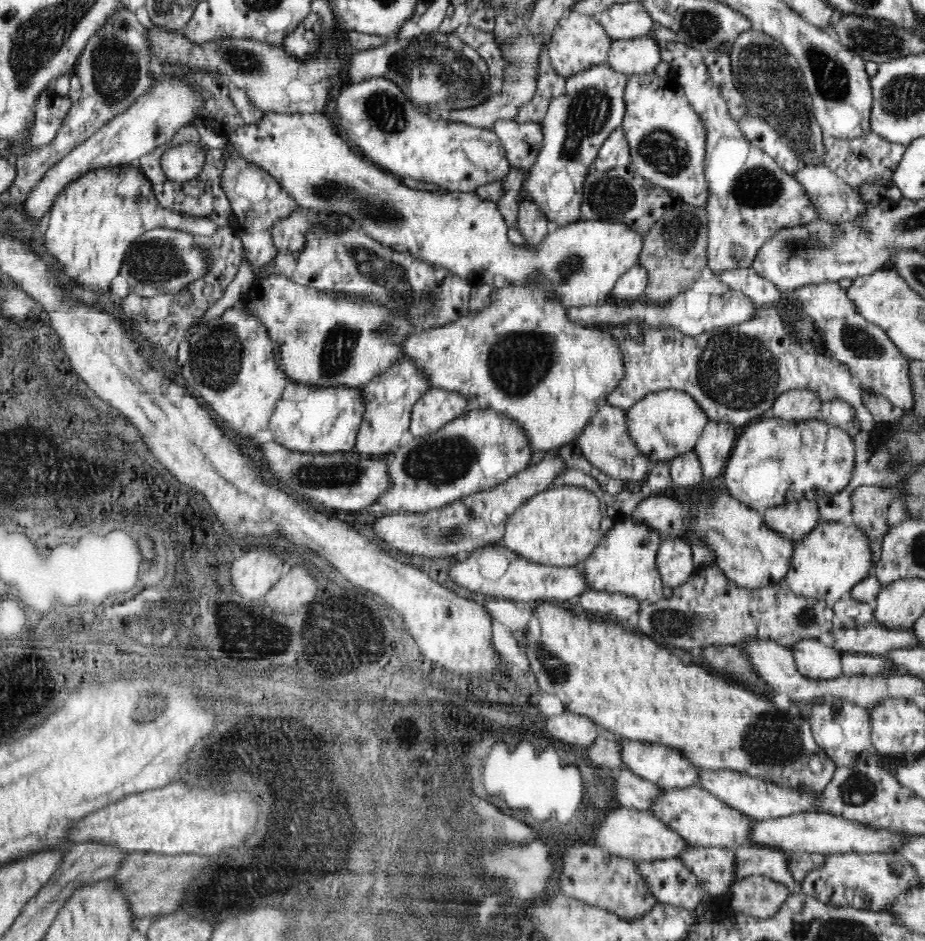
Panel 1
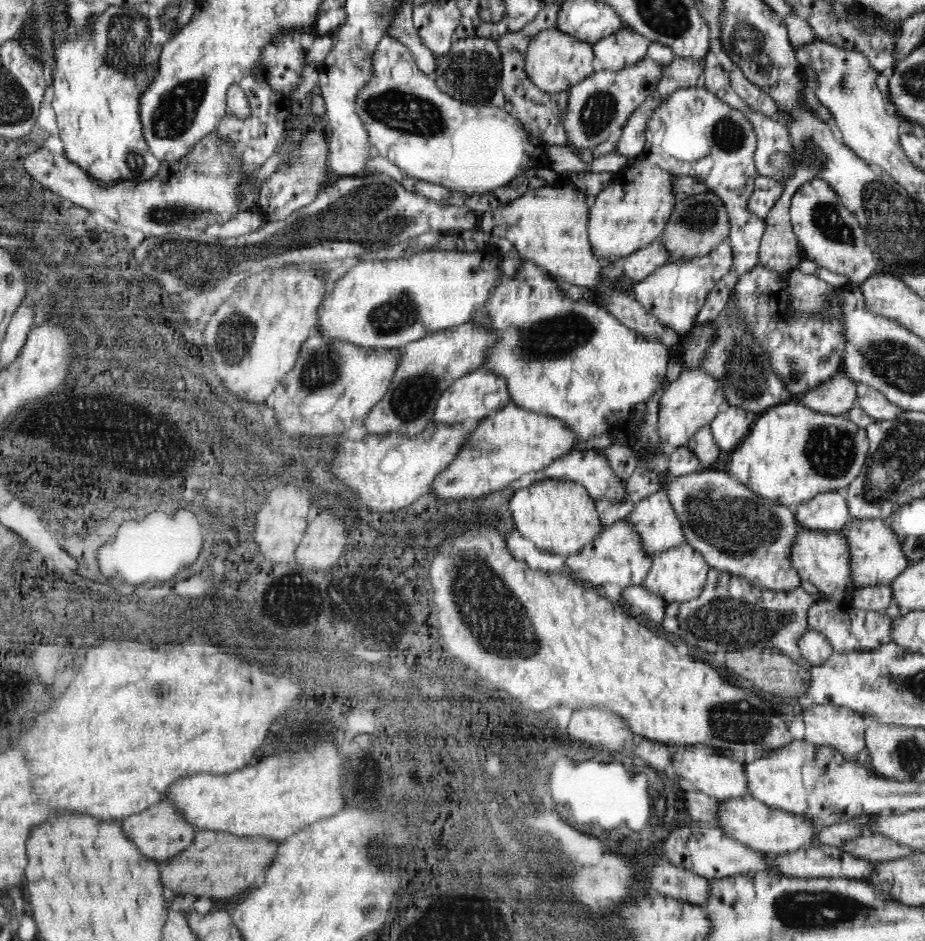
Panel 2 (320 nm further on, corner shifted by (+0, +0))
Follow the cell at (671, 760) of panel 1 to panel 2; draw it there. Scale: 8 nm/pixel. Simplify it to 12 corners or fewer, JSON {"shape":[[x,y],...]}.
{"shape":[[674,745],[674,770],[717,799],[747,795],[746,764]]}

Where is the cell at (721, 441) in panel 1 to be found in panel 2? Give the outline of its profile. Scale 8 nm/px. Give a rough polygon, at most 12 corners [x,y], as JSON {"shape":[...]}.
{"shape":[[724,406],[710,424],[721,451],[732,451],[757,414]]}

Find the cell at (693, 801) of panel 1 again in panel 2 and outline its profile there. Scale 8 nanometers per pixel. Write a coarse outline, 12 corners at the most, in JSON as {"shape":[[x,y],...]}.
{"shape":[[752,796],[720,799],[718,828],[776,856],[816,846],[818,827]]}

